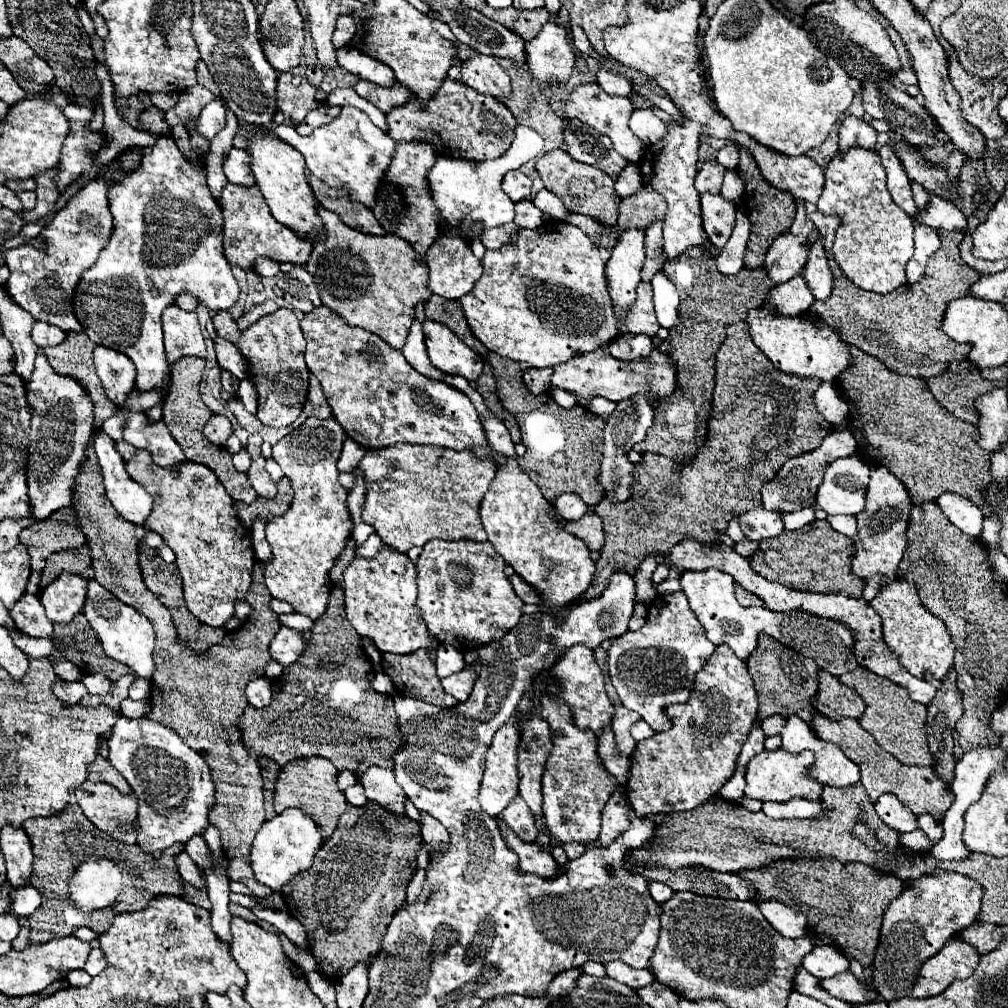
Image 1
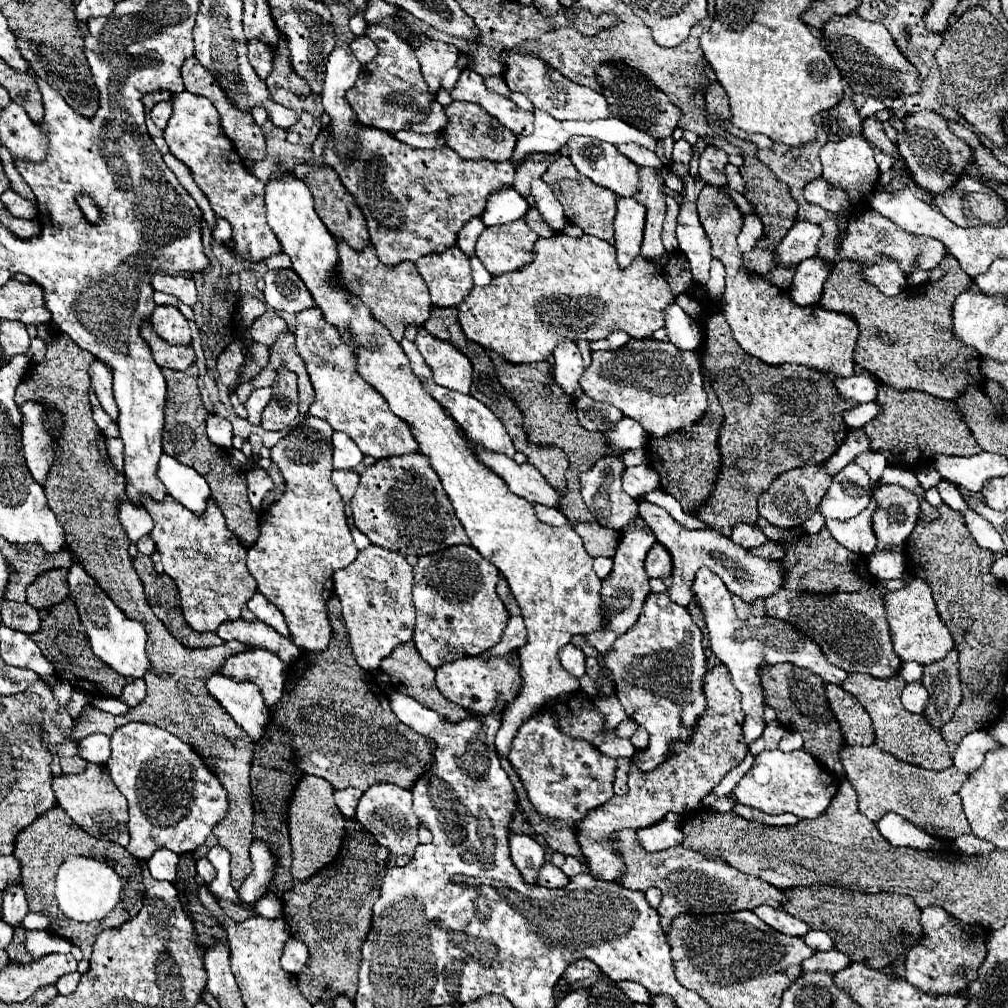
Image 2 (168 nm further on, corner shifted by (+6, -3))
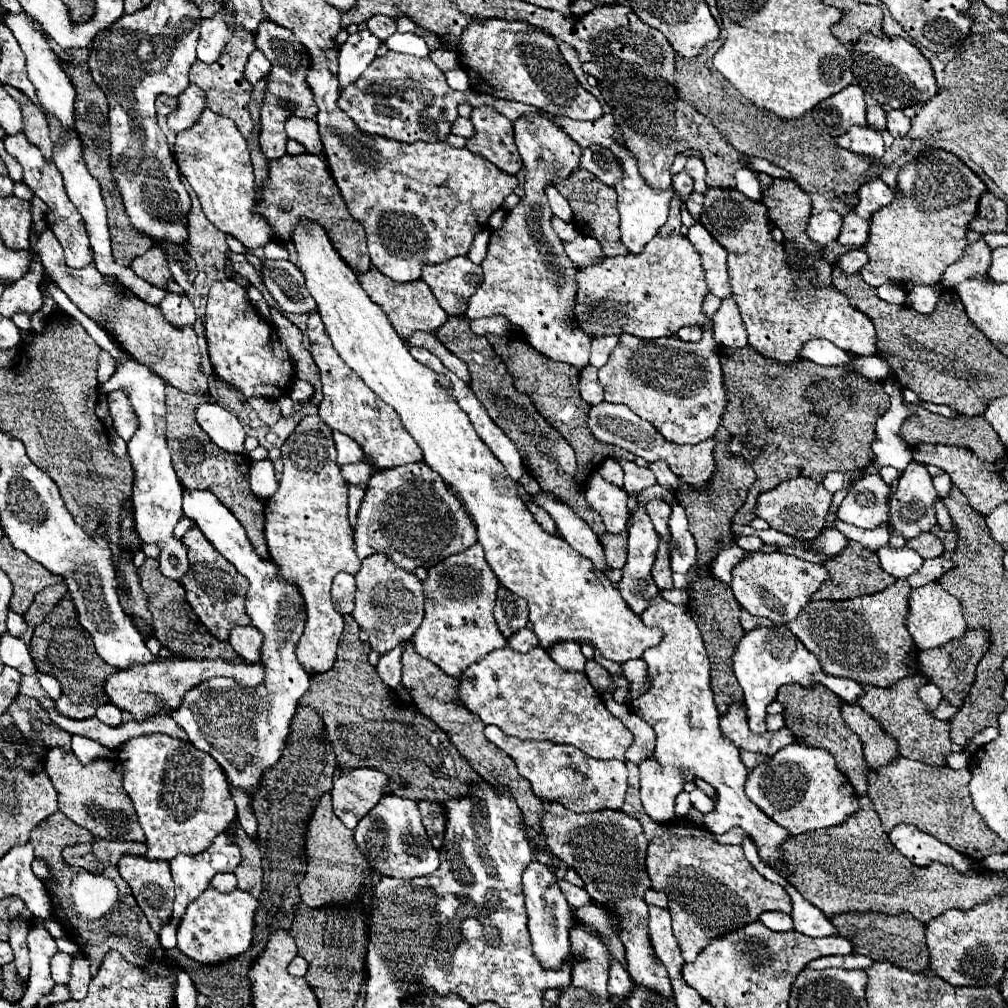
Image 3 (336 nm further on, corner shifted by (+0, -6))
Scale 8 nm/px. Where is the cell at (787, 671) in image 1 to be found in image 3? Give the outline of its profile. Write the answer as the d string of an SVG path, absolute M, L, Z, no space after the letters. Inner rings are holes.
M785 684L777 692L777 702L785 706L785 726L795 734L797 744L811 746L811 748L823 748L831 752L835 758L835 764L839 772L843 772L851 786L855 788L857 796L863 796L867 792L867 762L863 760L861 752L861 740L859 736L845 724L841 716L841 700L823 684L815 684L811 688L805 688L801 684Z

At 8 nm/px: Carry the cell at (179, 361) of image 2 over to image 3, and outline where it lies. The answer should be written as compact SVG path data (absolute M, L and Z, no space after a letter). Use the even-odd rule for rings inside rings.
M49 228L43 232L31 230L29 244L33 250L37 250L49 278L69 296L69 300L99 326L105 326L107 332L115 336L115 340L125 344L135 360L151 366L151 370L155 370L165 382L183 392L207 392L207 376L201 370L201 352L193 328L171 328L171 324L163 320L159 306L151 306L141 298L123 292L121 288L111 288L95 267L93 252L91 263L85 268L69 268L63 262L59 240Z

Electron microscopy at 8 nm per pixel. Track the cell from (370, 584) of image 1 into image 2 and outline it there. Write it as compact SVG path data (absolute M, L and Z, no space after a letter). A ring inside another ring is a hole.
M369 545L367 549L359 551L357 559L349 567L339 569L333 575L333 581L335 593L343 605L343 619L351 637L351 647L357 663L365 671L377 673L381 659L387 657L397 645L407 643L413 637L413 567L403 555L377 545Z

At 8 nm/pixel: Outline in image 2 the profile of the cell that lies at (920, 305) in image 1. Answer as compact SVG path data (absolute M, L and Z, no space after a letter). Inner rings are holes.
M951 255L941 267L947 271L937 283L905 287L899 295L887 297L875 285L869 285L853 261L837 261L823 285L821 307L849 313L855 317L861 333L855 349L855 363L879 377L883 385L897 391L923 391L943 401L957 401L969 387L981 387L985 377L979 371L981 355L969 349L953 333L951 305L955 297L973 285L973 279Z

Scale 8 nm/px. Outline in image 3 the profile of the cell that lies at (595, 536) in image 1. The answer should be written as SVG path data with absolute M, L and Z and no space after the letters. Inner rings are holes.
M627 532L625 534L609 534L599 536L599 542L605 552L605 562L611 568L621 568L627 560Z

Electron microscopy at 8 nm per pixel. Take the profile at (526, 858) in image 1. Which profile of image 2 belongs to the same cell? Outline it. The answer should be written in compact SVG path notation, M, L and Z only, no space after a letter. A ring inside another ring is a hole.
M545 863L539 871L539 885L549 887L549 889L559 889L565 887L569 883L569 879L565 877L565 873L561 869L557 869L553 863Z

